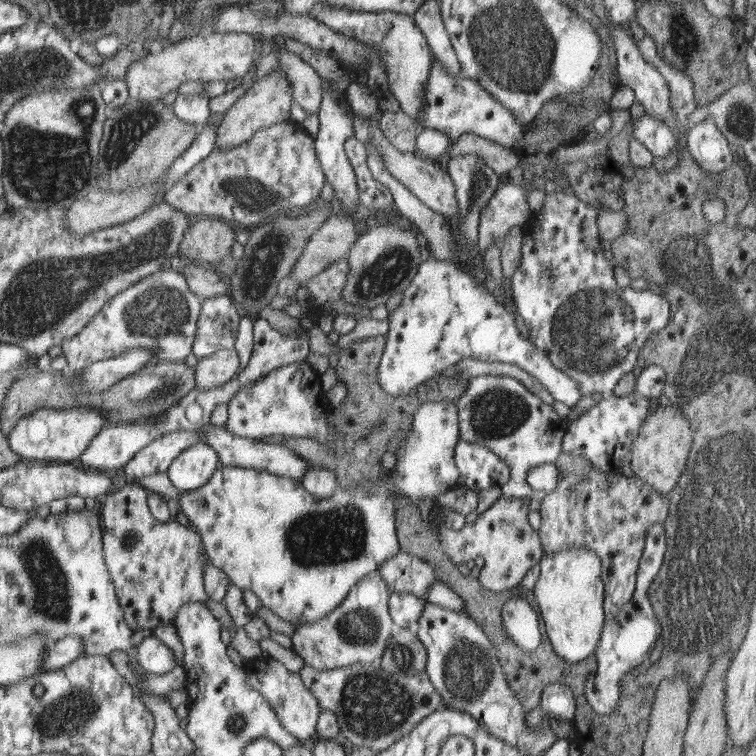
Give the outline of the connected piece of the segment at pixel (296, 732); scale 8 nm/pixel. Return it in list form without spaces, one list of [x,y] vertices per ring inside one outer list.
[[[269,657],[247,661],[244,670],[247,672],[248,684],[264,696],[264,699],[272,706],[274,713],[278,715],[280,724],[287,731],[301,741],[306,738],[312,740],[312,736],[316,736],[316,722],[318,722],[318,714],[321,714],[321,706],[298,673],[288,671],[284,664]]]

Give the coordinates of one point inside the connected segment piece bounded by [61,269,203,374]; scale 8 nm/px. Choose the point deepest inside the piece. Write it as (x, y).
(160, 313)

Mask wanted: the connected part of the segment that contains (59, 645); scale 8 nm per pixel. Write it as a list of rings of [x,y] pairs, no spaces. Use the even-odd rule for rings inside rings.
[[[66,636],[56,642],[52,648],[47,650],[41,673],[48,673],[50,670],[65,668],[74,663],[83,655],[83,638],[80,636]]]

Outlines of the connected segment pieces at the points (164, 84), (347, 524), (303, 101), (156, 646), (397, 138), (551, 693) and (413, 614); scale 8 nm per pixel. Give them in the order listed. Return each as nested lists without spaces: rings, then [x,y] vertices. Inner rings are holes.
[[[212,33],[208,36],[193,36],[180,43],[166,44],[159,53],[149,53],[145,58],[136,60],[126,70],[125,81],[128,86],[131,100],[152,102],[152,100],[164,100],[168,92],[176,90],[181,84],[188,81],[202,81],[219,83],[224,80],[230,86],[236,82],[248,79],[252,74],[252,62],[254,62],[254,38],[250,33]]]
[[[452,400],[428,401],[420,405],[415,411],[409,434],[397,445],[398,452],[396,452],[397,463],[395,469],[390,470],[390,473],[385,478],[380,478],[380,480],[375,479],[375,482],[369,482],[369,487],[365,484],[365,486],[358,486],[356,490],[348,490],[344,488],[344,483],[338,484],[336,490],[334,490],[334,494],[330,498],[318,498],[316,495],[307,491],[301,481],[296,480],[296,478],[284,478],[284,476],[278,476],[278,474],[270,474],[268,470],[256,470],[252,467],[220,466],[213,474],[213,477],[204,486],[201,486],[200,489],[193,489],[192,492],[190,489],[186,490],[186,492],[180,491],[180,498],[176,500],[173,506],[178,517],[191,525],[201,536],[210,562],[216,568],[225,571],[229,575],[230,582],[242,590],[252,590],[258,596],[263,606],[269,608],[278,618],[282,617],[294,626],[306,625],[306,622],[314,622],[314,620],[318,620],[318,618],[322,618],[322,616],[326,616],[326,614],[336,609],[349,596],[350,590],[353,590],[353,587],[359,581],[362,581],[362,578],[368,577],[370,573],[378,572],[378,568],[382,566],[382,562],[386,562],[388,558],[392,558],[401,552],[401,541],[397,537],[396,528],[397,510],[399,507],[398,502],[394,502],[393,500],[394,495],[398,495],[398,497],[404,497],[406,495],[414,503],[414,508],[418,508],[420,499],[426,499],[428,497],[428,499],[436,500],[439,493],[458,484],[458,478],[461,477],[461,473],[458,470],[454,454],[456,453],[456,446],[459,441],[460,415],[458,414],[456,402]]]
[[[283,47],[276,53],[276,60],[292,84],[293,100],[308,114],[318,113],[322,100],[320,74],[300,56]]]
[[[151,636],[150,638],[145,638],[145,640],[135,648],[137,659],[137,664],[144,670],[146,673],[154,673],[157,675],[164,675],[172,671],[172,669],[176,668],[177,662],[175,661],[175,655],[173,654],[173,650],[166,646],[165,643],[162,643],[160,639],[154,638]]]
[[[403,110],[400,112],[385,111],[377,117],[380,128],[387,139],[394,142],[397,150],[412,153],[416,147],[418,130],[414,121]]]
[[[550,683],[541,699],[542,708],[551,717],[573,720],[575,715],[575,699],[568,684]]]
[[[390,593],[389,614],[392,616],[395,628],[413,628],[422,609],[426,608],[427,600],[414,594]]]

